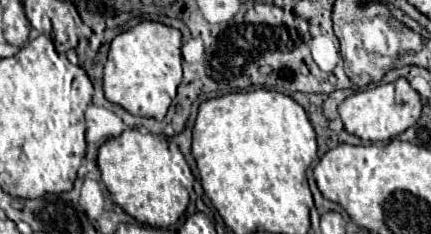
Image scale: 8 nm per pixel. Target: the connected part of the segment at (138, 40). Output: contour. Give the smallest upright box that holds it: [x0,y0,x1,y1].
[103,22,181,120]

